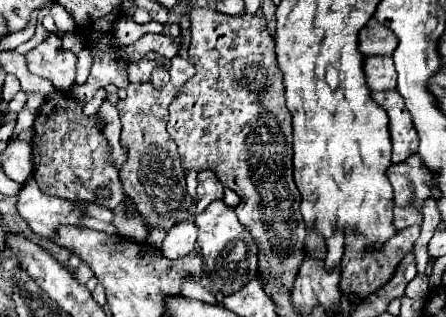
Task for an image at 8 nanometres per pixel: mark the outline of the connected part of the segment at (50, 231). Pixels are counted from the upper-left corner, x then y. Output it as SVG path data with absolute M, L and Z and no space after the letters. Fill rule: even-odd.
M32 178L18 194L18 212L42 238L54 238L58 228L64 224L82 226L80 220L84 218L82 204L40 192L38 184Z

